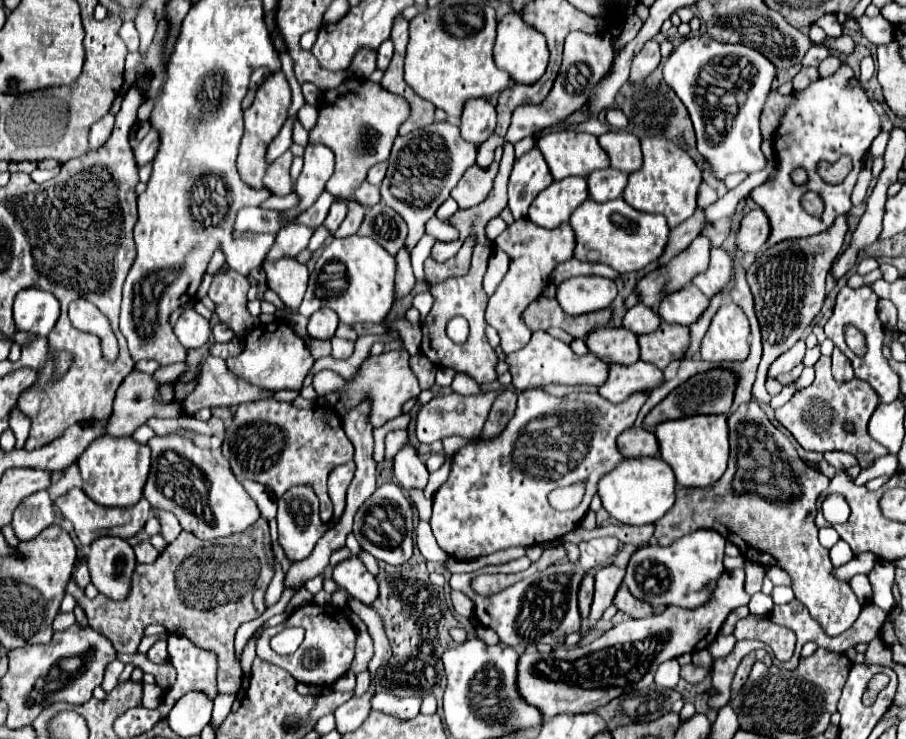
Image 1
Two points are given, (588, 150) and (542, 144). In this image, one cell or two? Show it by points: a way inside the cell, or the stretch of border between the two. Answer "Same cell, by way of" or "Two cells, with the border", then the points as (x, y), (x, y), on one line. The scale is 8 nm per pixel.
Same cell, by way of (577, 153)

